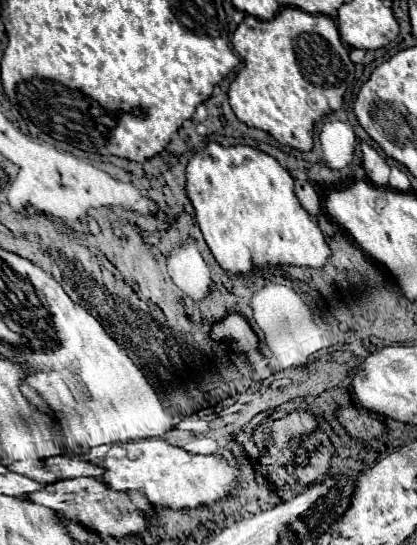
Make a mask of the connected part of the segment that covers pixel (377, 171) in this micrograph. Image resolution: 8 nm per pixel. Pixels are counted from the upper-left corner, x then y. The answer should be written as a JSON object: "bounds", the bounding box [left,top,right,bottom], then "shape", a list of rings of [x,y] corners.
{"bounds":[362,142,390,188],"shape":[[[362,142],[362,154],[364,154],[364,170],[368,174],[368,178],[376,184],[376,186],[382,186],[386,188],[388,186],[388,178],[390,178],[390,166],[388,162],[368,144]]]}

